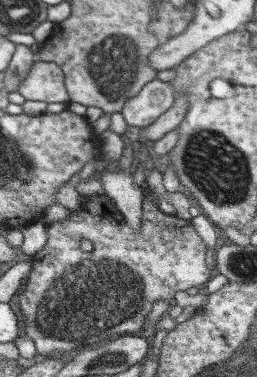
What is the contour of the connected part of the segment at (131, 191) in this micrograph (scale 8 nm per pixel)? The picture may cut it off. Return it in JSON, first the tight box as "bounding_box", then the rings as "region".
{"bounding_box":[98,168,142,229],"region":[[[105,168],[105,171],[98,176],[102,184],[104,194],[108,196],[122,219],[133,229],[137,229],[141,223],[142,216],[142,190],[137,189],[131,181],[132,175],[123,171],[113,171],[112,168]]]}

